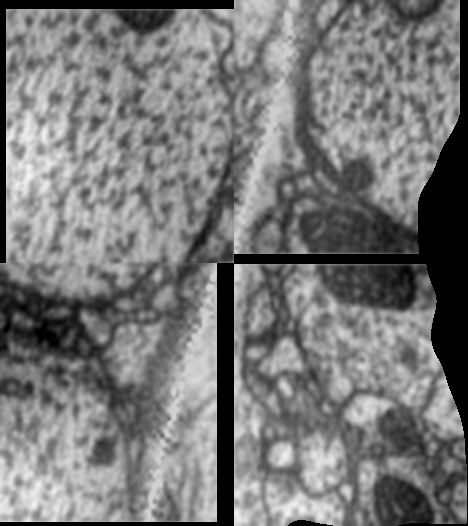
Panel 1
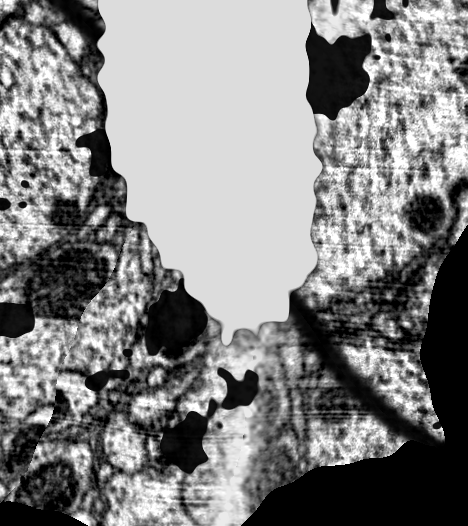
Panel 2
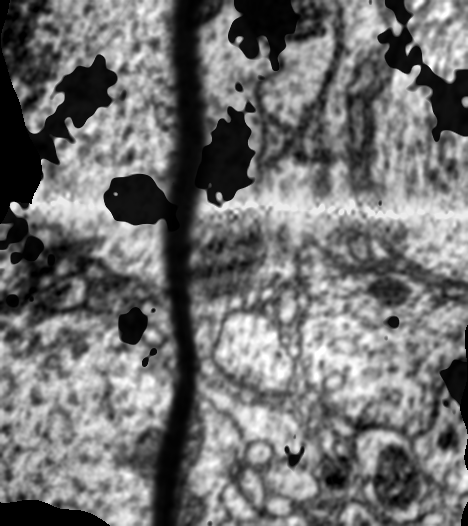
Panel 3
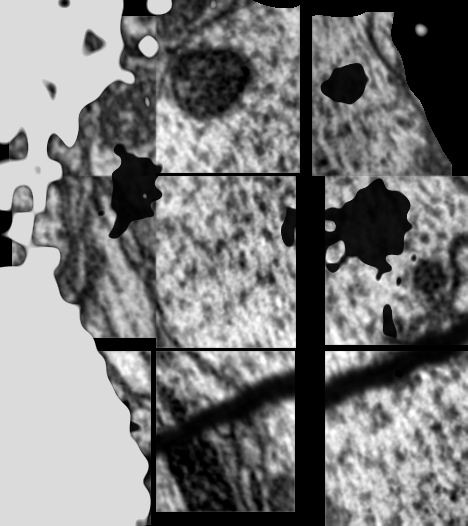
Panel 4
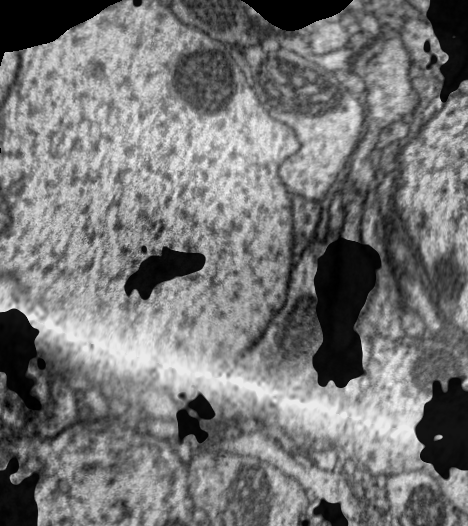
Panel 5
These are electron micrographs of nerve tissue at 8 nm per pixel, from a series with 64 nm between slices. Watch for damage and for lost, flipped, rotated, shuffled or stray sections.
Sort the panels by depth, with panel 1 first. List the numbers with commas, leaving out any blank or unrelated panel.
1, 2, 4, 5, 3

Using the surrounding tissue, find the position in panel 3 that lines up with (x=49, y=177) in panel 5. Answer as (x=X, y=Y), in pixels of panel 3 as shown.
(x=79, y=58)

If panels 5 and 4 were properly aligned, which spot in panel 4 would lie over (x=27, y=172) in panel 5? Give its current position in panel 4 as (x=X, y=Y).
(x=396, y=143)

